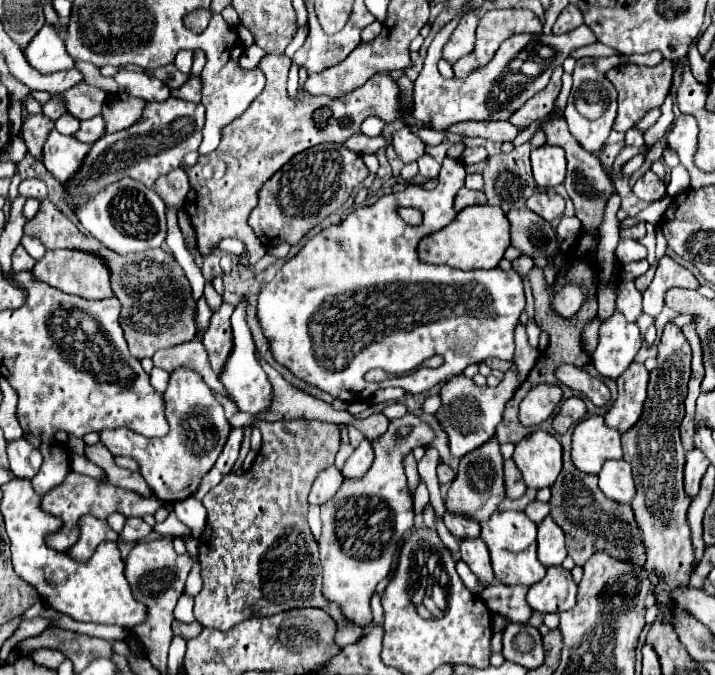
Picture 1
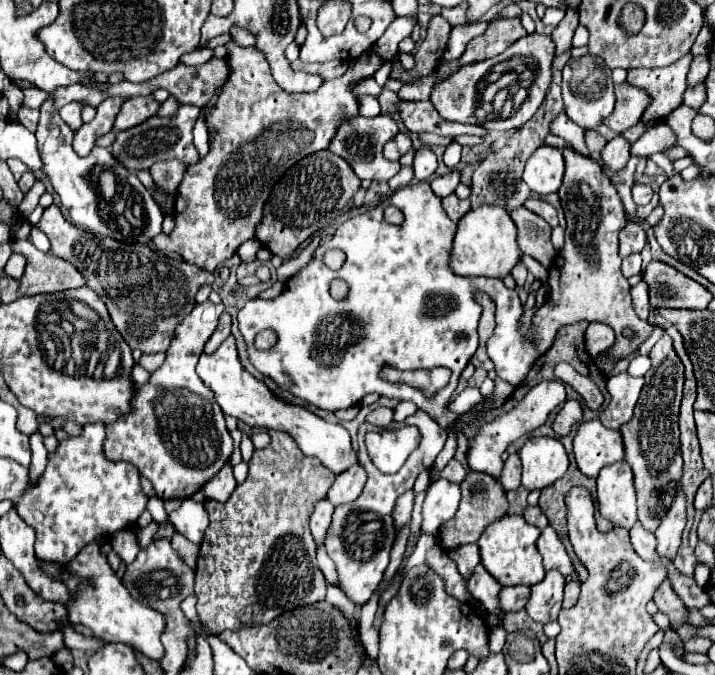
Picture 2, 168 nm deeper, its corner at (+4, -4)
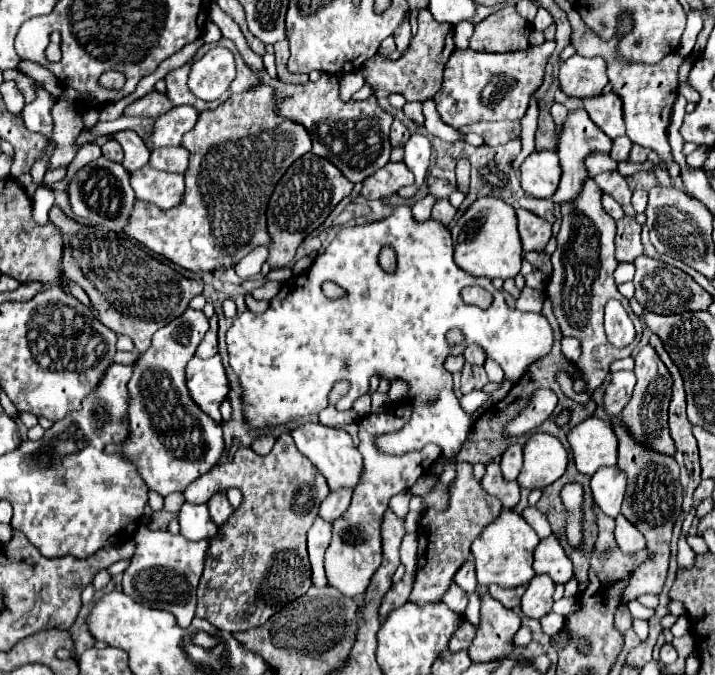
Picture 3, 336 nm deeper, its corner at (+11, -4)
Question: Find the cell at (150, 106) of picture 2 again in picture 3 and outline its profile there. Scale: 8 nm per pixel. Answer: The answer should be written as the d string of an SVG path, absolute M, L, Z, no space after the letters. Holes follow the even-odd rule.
M154 90L154 92L150 92L150 94L146 94L144 98L132 102L132 104L124 110L124 114L126 114L126 116L150 116L150 118L158 118L158 116L166 114L166 112L172 110L172 108L174 108L174 106L172 106L172 102L168 100L168 96Z

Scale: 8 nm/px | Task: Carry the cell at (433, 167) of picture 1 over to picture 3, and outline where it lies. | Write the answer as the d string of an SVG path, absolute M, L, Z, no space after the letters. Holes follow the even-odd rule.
M412 134L410 140L404 146L404 162L406 166L414 172L415 182L407 187L403 187L398 191L398 194L408 200L412 198L421 184L426 178L428 172L428 164L430 164L430 140L422 134Z

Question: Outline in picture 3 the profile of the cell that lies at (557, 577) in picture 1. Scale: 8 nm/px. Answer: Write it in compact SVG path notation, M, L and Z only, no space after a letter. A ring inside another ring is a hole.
M534 576L528 582L528 588L522 596L520 610L528 618L542 618L552 610L552 594L554 594L554 582L548 576Z

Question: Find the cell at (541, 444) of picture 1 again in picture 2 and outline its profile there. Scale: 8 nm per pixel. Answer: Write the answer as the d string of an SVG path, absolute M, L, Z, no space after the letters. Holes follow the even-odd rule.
M529 438L519 450L523 462L523 480L521 484L531 490L541 490L559 480L569 466L567 452L563 444L555 438Z

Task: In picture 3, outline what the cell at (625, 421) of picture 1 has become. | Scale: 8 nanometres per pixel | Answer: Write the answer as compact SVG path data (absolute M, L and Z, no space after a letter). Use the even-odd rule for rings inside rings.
M614 372L612 374L606 394L604 394L604 406L606 406L608 416L616 416L624 410L624 406L628 404L632 396L634 384L636 384L634 372Z

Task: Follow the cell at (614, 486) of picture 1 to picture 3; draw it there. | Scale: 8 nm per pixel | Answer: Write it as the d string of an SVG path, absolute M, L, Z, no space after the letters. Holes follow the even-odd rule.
M618 466L600 468L590 482L594 502L600 510L612 518L620 514L620 504L626 490L626 474Z

